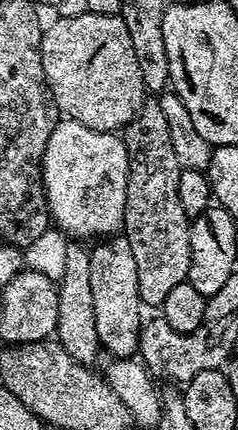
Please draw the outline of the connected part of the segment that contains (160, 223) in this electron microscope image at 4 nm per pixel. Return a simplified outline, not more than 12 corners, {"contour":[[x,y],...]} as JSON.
{"contour":[[148,100],[122,130],[121,233],[140,302],[187,280],[192,218],[169,122]]}

